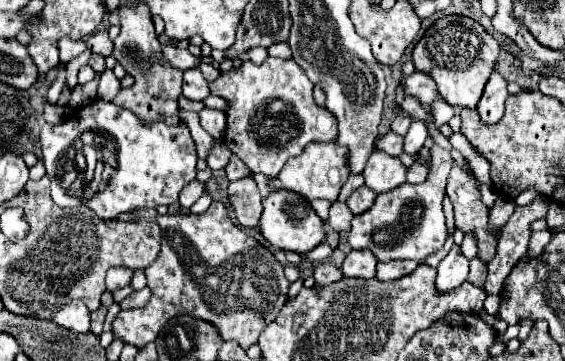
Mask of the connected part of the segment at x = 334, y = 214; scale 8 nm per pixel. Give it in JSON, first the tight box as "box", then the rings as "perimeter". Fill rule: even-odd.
{"box":[328,202,354,232],"perimeter":[[[334,202],[332,208],[330,208],[328,224],[330,224],[336,232],[348,232],[352,218],[354,218],[354,214],[348,210],[348,206],[346,206],[344,202]]]}

